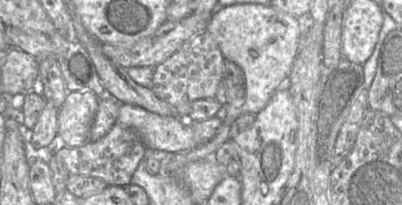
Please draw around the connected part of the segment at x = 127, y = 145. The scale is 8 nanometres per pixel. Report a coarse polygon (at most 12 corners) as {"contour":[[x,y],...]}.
{"contour":[[116,123],[82,146],[49,147],[70,175],[131,184],[147,149]]}

